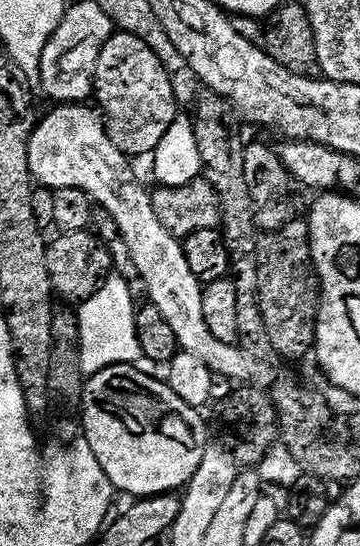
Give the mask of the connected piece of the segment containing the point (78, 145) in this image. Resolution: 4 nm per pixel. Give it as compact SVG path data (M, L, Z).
M57 105L33 127L27 150L29 175L48 190L82 190L97 207L110 213L138 266L140 283L143 290L148 291L147 299L158 306L183 351L194 354L213 374L225 376L237 385L248 386L259 381L256 379L260 376L260 364L251 351L236 344L218 342L218 338L206 330L206 318L202 314L204 289L190 271L183 243L159 222L149 191L144 191L138 182L129 157L110 140L101 117L84 107Z

